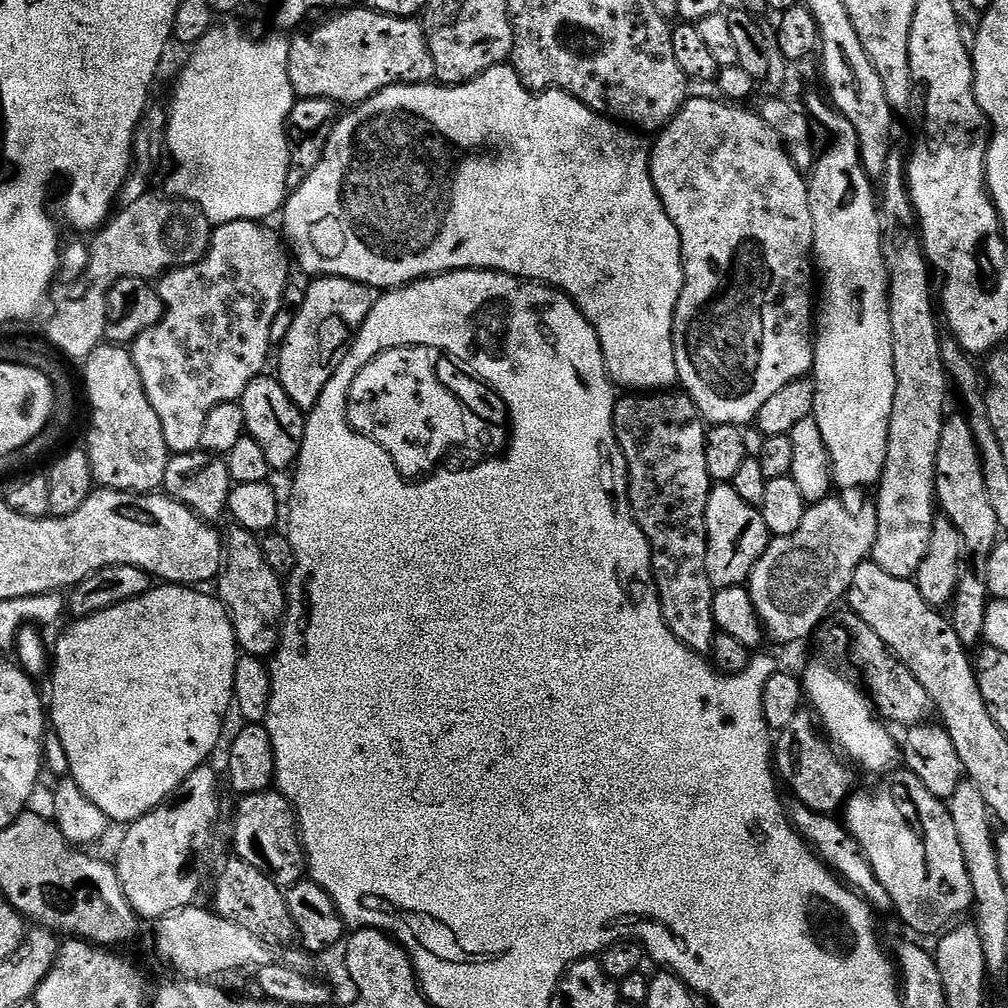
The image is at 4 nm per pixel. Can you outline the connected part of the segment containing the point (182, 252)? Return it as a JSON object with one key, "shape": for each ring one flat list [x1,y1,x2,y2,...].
{"shape":[[149,194,138,198,138,202,121,207,95,233,96,241,91,241,92,258,88,273,83,278,84,284,77,282,55,289,56,309,48,320,46,340,57,353,83,362,95,348,105,343,108,291,122,278,151,281,152,276,163,277,164,273,171,272,173,268,196,264,208,254,214,231,212,221,191,200,164,196]]}

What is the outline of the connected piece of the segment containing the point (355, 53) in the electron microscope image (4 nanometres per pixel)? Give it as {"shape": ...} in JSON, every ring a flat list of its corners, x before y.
{"shape":[[353,6,333,16,336,16,333,20,318,25,313,32,293,39,288,45,290,86,297,97,330,98,338,106,355,106,395,84,427,84,435,77,434,58,428,49,428,39,424,37,424,25,419,19,384,16,368,6]]}

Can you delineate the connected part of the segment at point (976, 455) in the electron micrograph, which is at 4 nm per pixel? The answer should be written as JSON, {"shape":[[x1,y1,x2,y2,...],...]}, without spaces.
{"shape":[[949,415,944,422,942,438,936,455,936,498,939,509,959,530,965,549,979,558,987,557,988,551,1001,535,998,514,990,502,986,490,986,478,980,461,980,450,972,433,969,417]]}

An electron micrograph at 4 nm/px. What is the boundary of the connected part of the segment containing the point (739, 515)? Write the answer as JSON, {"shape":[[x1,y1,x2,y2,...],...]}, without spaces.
{"shape":[[720,482,708,495,706,506,706,530,708,531,708,553,706,574,713,588,735,588,751,577,754,566,770,543,770,533,759,508,745,502,731,483]]}

